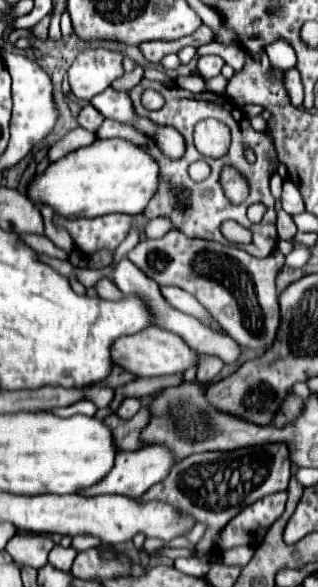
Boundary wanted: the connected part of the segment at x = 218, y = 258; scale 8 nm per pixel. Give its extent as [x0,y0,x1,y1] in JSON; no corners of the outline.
[127,230,285,348]

